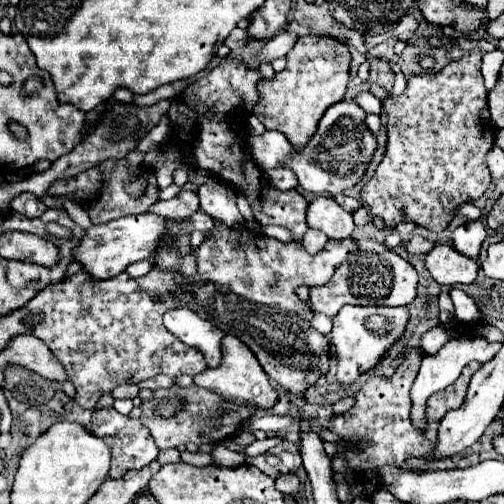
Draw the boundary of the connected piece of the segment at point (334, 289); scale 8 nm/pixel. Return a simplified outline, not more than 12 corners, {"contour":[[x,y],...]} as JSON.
{"contour":[[366,241],[332,279],[310,289],[312,309],[408,305],[416,269]]}

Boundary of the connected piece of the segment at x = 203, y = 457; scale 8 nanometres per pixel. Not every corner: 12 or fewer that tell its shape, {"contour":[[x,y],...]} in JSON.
{"contour":[[182,453],[182,461],[202,467],[210,465],[208,453]]}

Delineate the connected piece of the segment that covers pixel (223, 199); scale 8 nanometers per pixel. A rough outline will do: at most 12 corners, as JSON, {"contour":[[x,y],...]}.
{"contour":[[220,181],[198,189],[200,209],[232,229],[244,227],[234,189]]}

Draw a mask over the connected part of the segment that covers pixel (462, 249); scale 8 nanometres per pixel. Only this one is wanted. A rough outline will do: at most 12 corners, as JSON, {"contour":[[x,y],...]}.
{"contour":[[482,221],[460,225],[452,233],[458,253],[478,259],[486,239]]}

